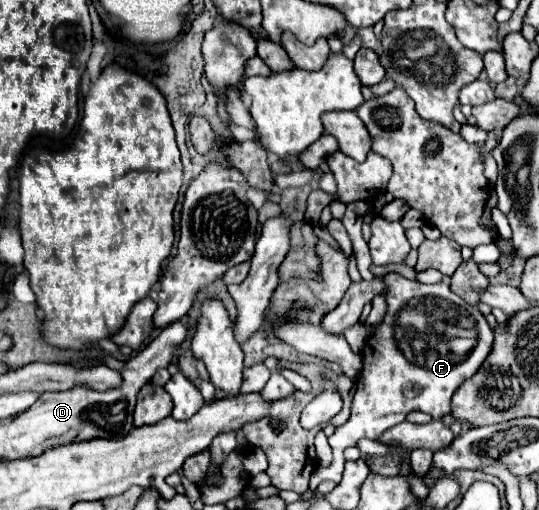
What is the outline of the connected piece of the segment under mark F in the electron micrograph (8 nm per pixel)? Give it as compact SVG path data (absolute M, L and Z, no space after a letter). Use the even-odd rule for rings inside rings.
M394 272L382 280L386 282L388 300L386 318L362 350L364 370L354 394L352 414L348 422L338 426L328 438L336 464L342 464L342 452L348 446L356 446L362 438L378 440L382 432L404 422L412 410L426 412L434 420L440 420L450 412L450 400L456 388L460 388L468 376L474 376L480 364L484 364L484 358L488 358L488 352L492 352L494 334L486 318L476 306L456 296L448 282L420 284ZM434 314L450 314L450 332L468 332L468 340L456 338L446 342L436 336L434 330L430 330Z

